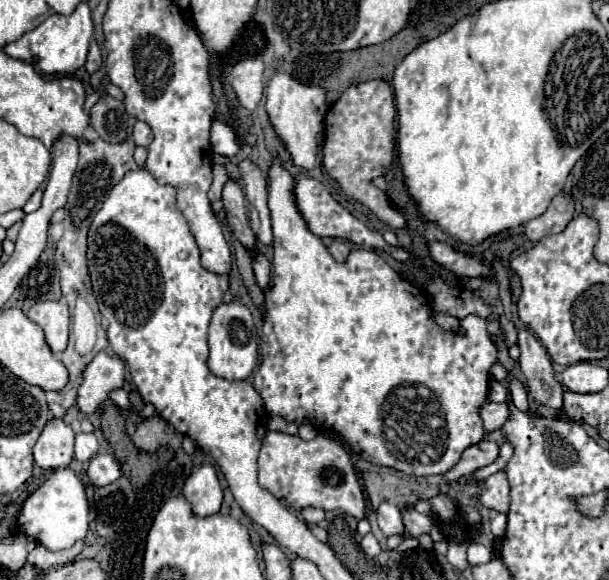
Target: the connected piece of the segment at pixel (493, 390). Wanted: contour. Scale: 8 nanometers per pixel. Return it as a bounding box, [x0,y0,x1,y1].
[488,381,510,403]

